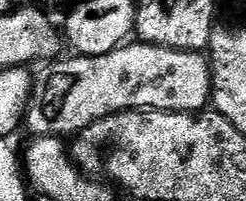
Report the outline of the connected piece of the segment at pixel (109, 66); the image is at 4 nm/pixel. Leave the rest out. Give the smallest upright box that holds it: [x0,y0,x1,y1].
[23,42,213,138]

